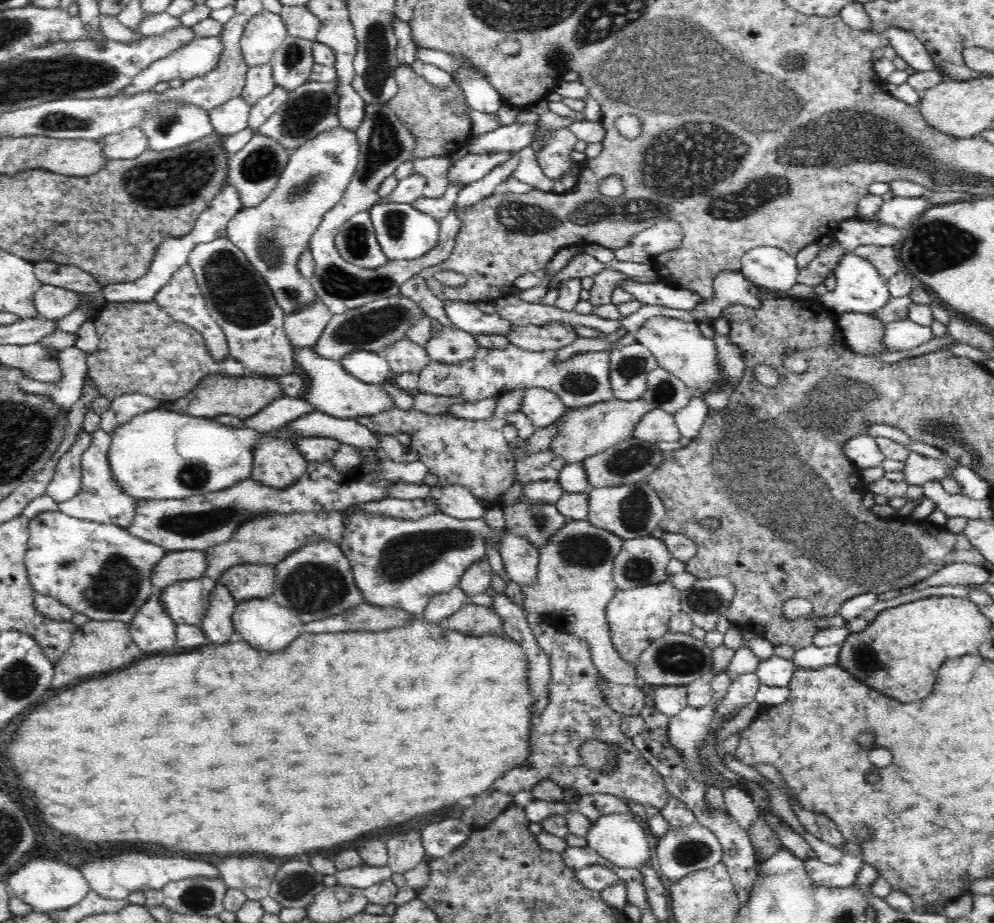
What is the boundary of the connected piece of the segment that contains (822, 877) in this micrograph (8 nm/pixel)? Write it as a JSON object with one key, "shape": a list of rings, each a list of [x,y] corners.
{"shape":[[[850,848],[835,865],[829,865],[817,858],[806,858],[804,867],[807,876],[814,880],[816,887],[850,886],[857,881],[864,859],[859,849]]]}

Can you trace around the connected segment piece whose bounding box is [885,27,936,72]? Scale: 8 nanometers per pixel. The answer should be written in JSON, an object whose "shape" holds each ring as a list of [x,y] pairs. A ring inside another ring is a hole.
{"shape":[[[890,27],[885,33],[896,55],[908,63],[908,66],[918,72],[936,71],[936,63],[925,49],[925,44],[912,32]]]}

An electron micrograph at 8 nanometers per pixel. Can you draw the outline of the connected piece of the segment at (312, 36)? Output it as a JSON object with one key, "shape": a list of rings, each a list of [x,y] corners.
{"shape":[[[283,6],[279,15],[286,25],[288,35],[311,41],[316,40],[320,21],[306,7]]]}

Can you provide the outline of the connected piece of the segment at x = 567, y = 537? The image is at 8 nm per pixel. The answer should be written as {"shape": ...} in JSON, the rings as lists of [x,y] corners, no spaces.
{"shape":[[[588,519],[568,520],[554,540],[539,550],[539,565],[537,581],[529,587],[523,588],[524,604],[529,612],[551,612],[557,618],[557,627],[586,641],[592,662],[596,665],[601,676],[616,684],[634,684],[640,682],[634,662],[624,660],[614,648],[608,624],[606,607],[619,588],[613,579],[613,564],[616,555],[622,550],[624,539],[605,528],[598,528]]]}

